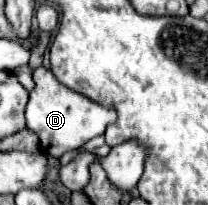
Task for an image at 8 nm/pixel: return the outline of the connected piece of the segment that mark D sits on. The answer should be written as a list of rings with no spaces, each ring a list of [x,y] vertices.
[[[44,67],[34,71],[34,81],[36,87],[30,91],[30,101],[26,105],[26,127],[38,135],[40,149],[46,155],[62,157],[66,151],[82,147],[86,141],[102,135],[116,119],[114,107],[104,107],[86,95],[70,91],[52,75],[52,71]]]

